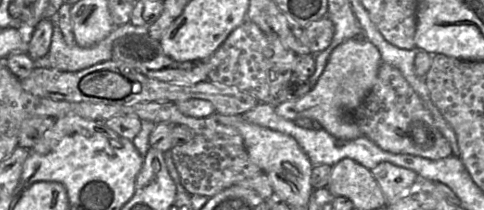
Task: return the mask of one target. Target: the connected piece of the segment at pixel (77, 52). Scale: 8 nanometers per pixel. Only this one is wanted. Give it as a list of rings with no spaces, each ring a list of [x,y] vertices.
[[[127,22],[124,25],[115,26],[109,35],[99,43],[84,48],[77,44],[67,45],[59,25],[54,23],[49,51],[37,61],[37,66],[77,72],[97,63],[111,60],[113,43],[118,38],[129,34],[147,34],[148,29],[149,27]]]

